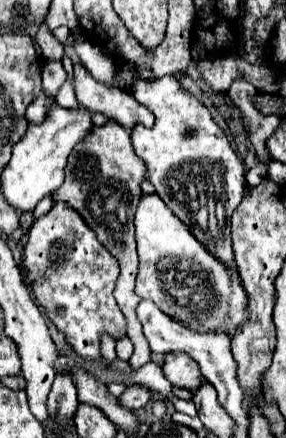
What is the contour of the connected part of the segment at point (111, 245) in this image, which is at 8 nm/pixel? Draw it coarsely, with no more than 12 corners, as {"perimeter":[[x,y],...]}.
{"perimeter":[[114,120],[72,150],[52,194],[80,212],[118,260],[114,298],[150,360],[136,318],[132,218],[146,180],[130,132]]}

